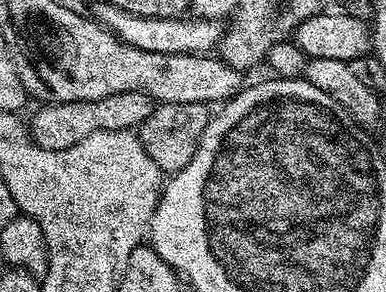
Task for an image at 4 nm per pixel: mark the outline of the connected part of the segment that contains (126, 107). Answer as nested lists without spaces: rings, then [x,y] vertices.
[[[124,92],[111,94],[111,98],[99,98],[91,102],[48,102],[40,105],[41,109],[28,121],[29,135],[43,150],[65,150],[73,146],[87,134],[99,130],[137,130],[148,116],[153,113],[155,102],[142,92]]]

